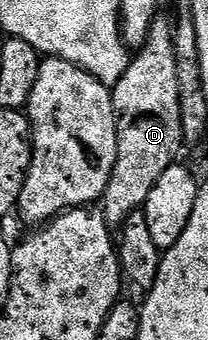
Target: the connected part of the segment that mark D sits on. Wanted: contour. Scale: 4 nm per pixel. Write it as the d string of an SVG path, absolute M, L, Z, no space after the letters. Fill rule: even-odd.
M165 16L155 18L145 46L131 57L124 76L112 86L114 111L118 114L118 155L112 168L112 176L108 180L108 188L100 199L102 215L106 217L106 224L111 228L125 226L128 216L139 213L145 207L148 192L156 188L156 180L160 180L160 176L164 176L164 172L168 172L168 168L179 161L178 153L184 150L173 38L171 19L166 19Z

